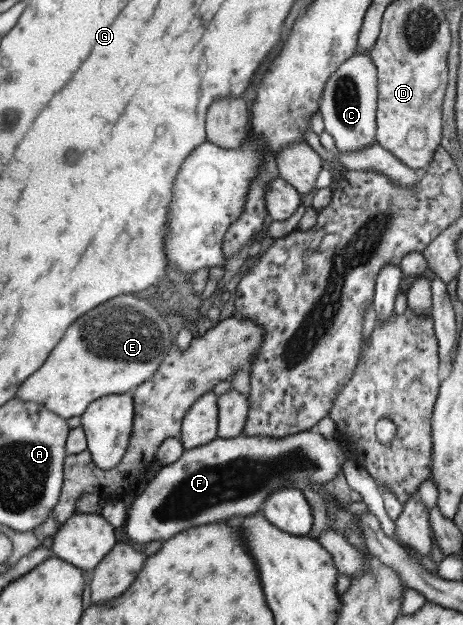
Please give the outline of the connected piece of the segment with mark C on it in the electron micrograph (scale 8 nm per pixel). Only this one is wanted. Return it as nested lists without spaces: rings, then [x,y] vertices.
[[[356,51],[338,65],[321,90],[318,104],[323,130],[333,138],[338,152],[364,149],[375,140],[377,71],[368,51]]]

